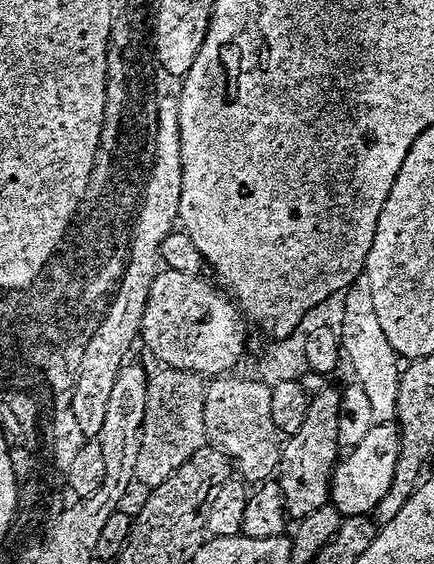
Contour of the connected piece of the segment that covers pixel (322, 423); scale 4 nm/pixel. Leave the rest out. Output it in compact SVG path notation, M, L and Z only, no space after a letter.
M323 388L319 393L312 395L307 401L305 410L305 422L297 426L295 432L290 433L282 441L279 450L279 466L277 469L277 479L279 482L295 482L295 492L283 492L283 507L292 521L298 522L311 511L320 509L329 503L331 495L331 473L335 470L335 465L341 455L341 445L337 434L337 410L339 409L340 389Z

